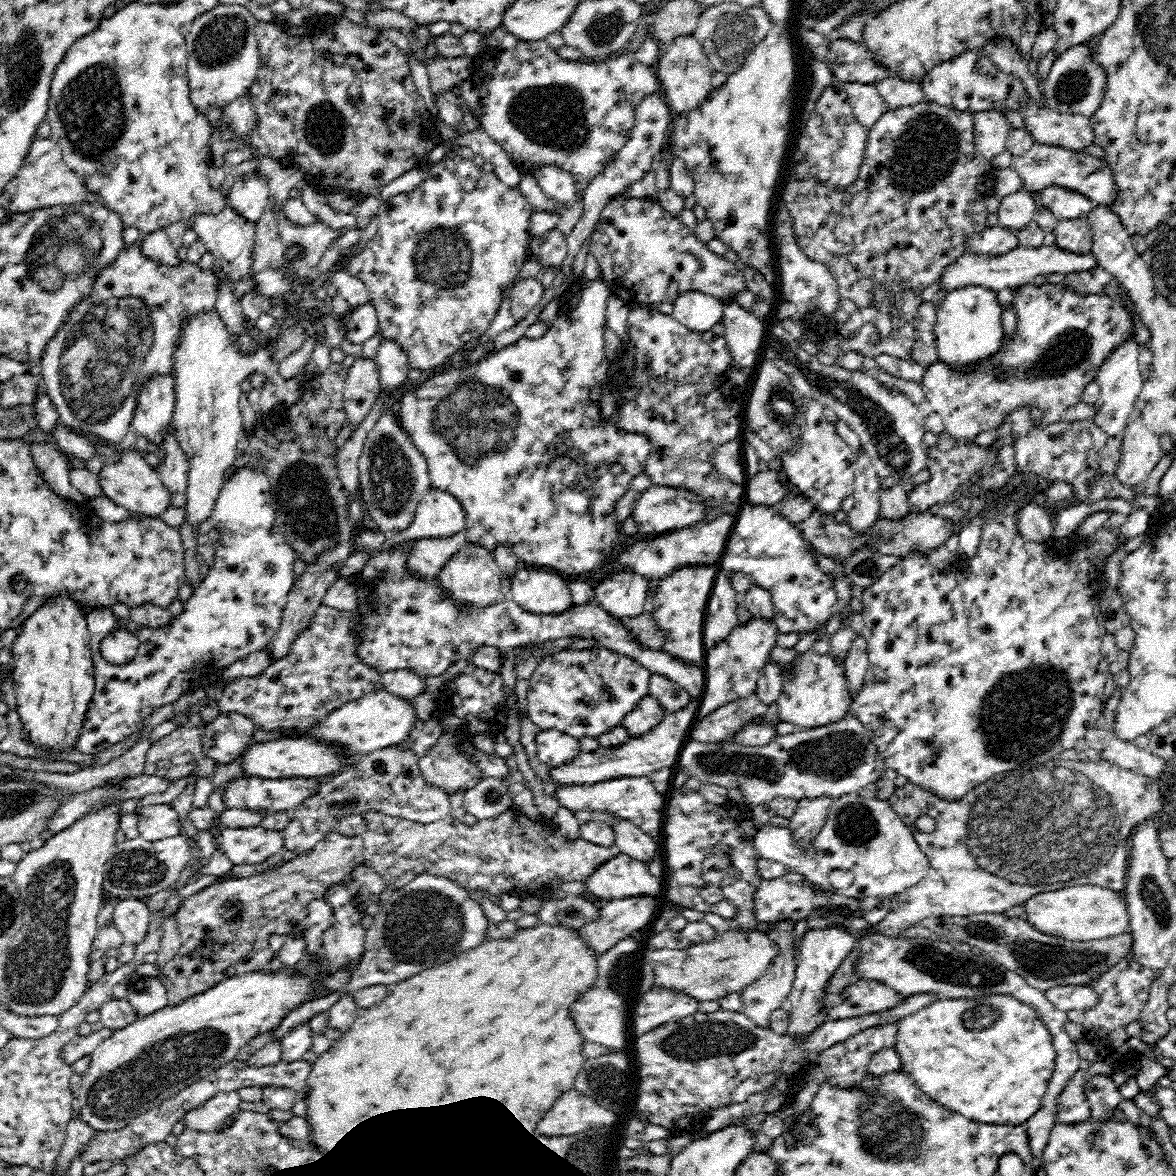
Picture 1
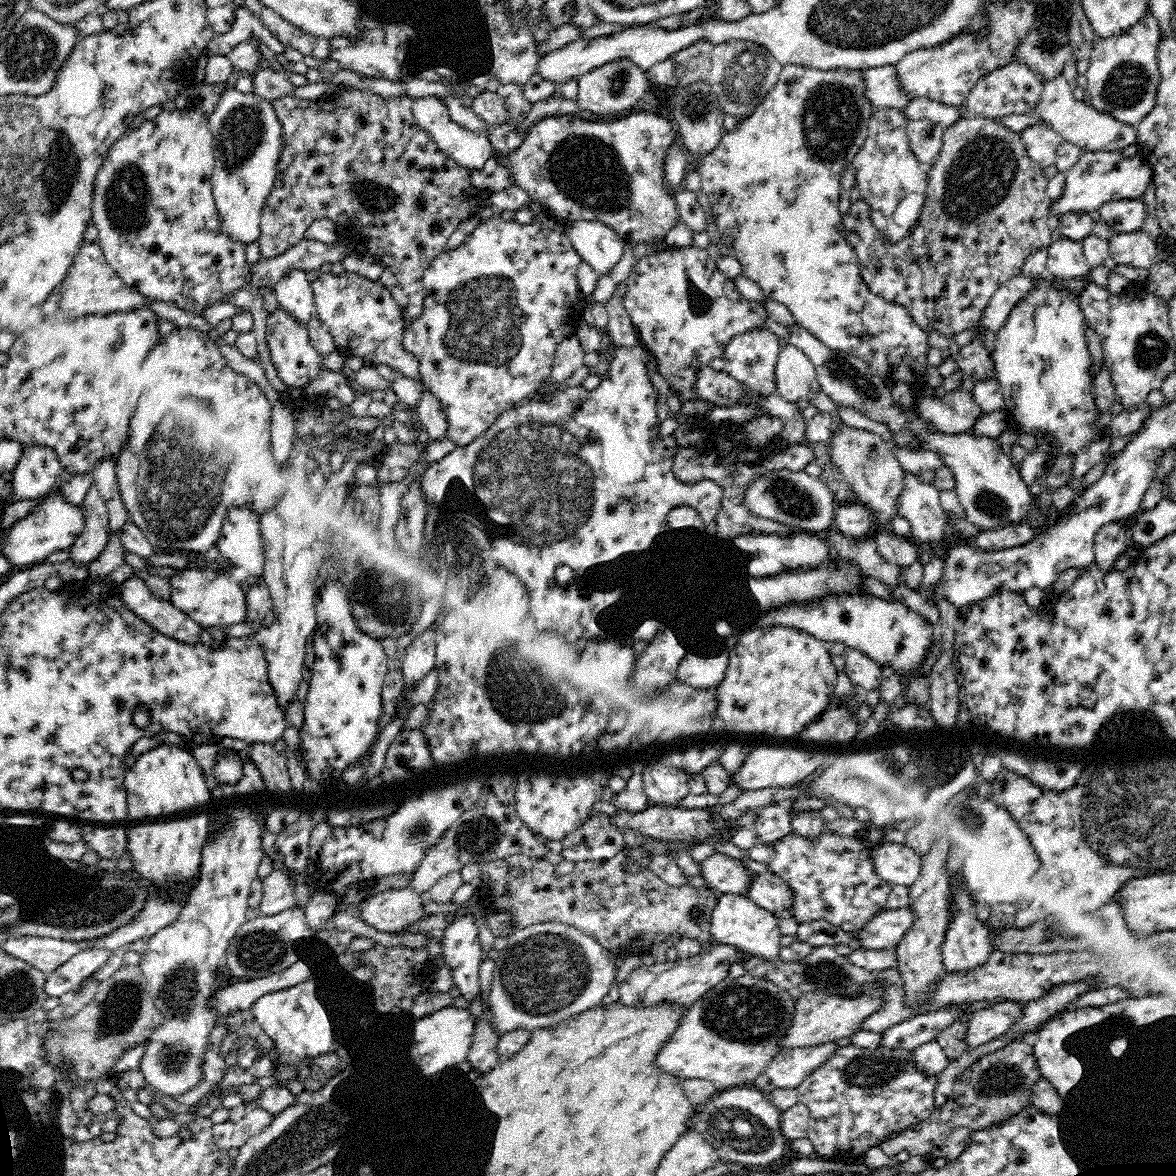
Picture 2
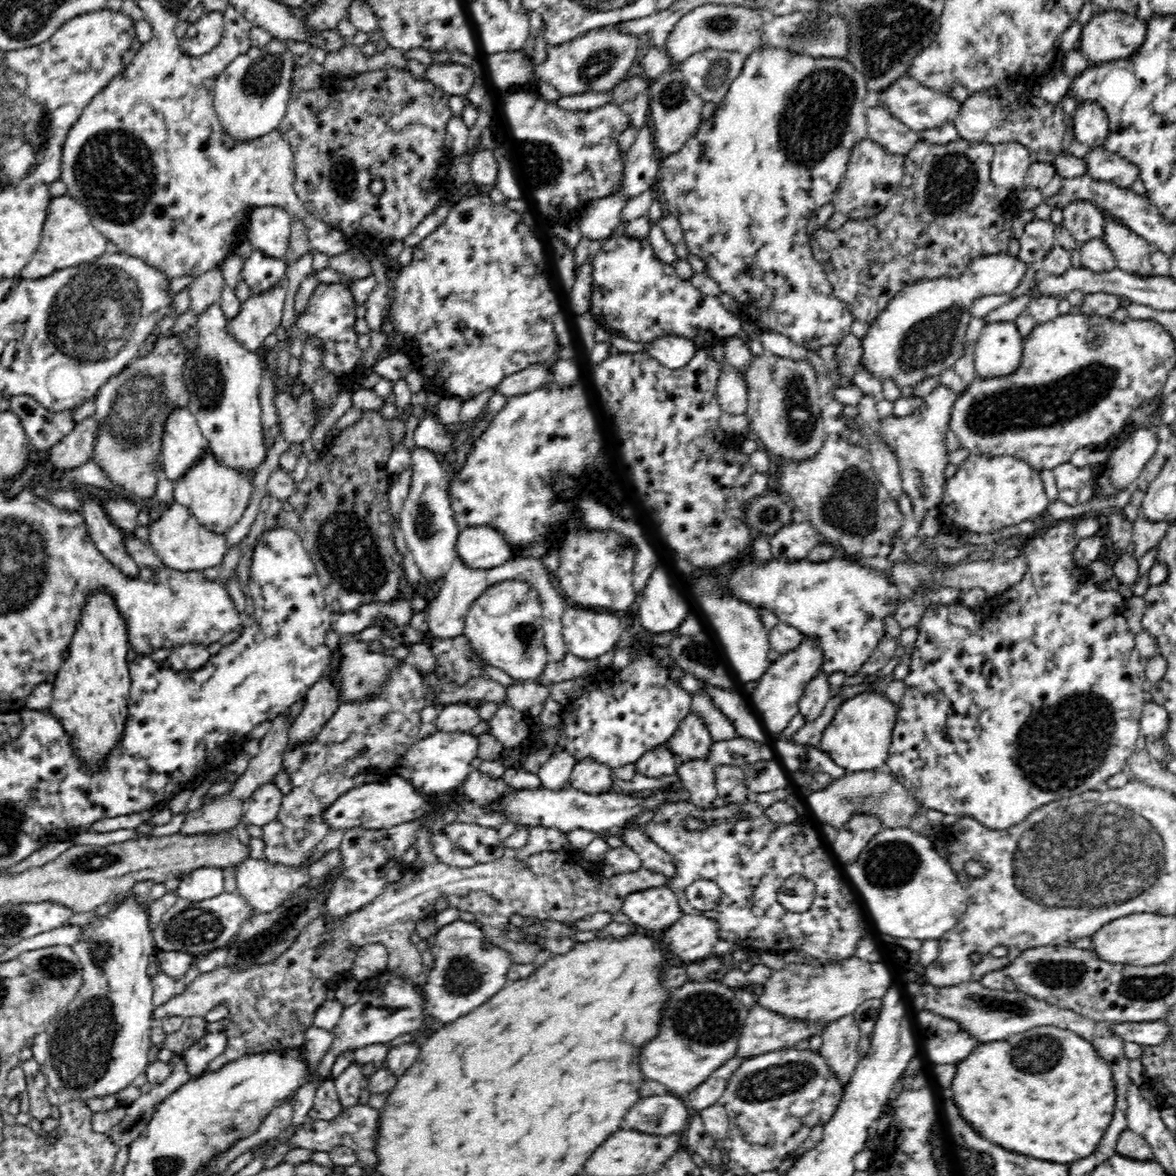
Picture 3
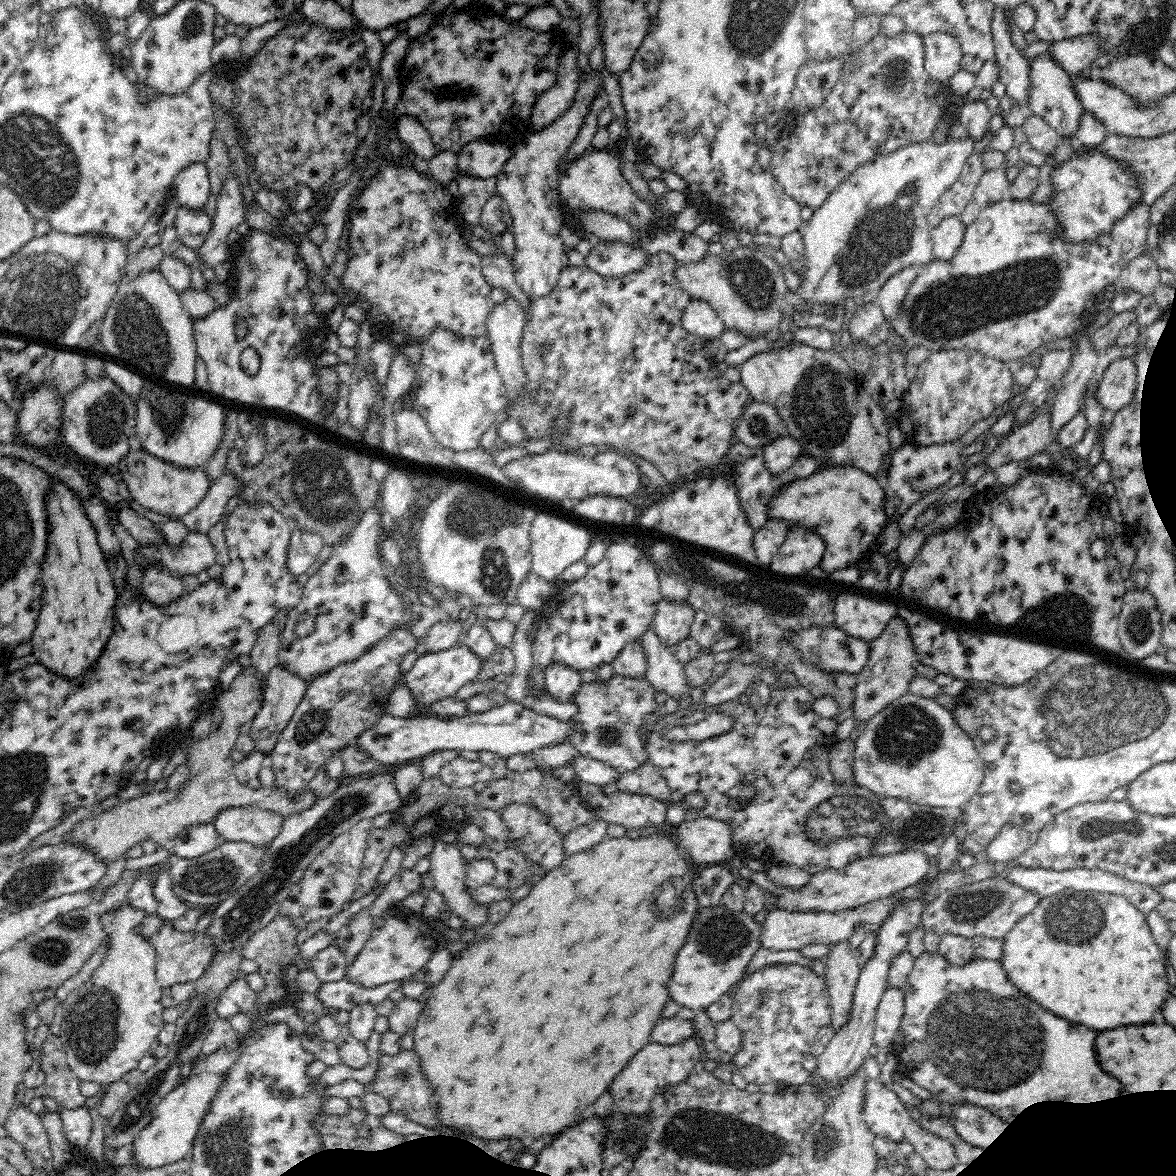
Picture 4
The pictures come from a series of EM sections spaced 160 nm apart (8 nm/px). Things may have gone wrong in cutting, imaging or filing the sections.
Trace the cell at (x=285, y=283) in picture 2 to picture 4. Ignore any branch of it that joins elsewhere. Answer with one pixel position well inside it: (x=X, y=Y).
(x=191, y=189)

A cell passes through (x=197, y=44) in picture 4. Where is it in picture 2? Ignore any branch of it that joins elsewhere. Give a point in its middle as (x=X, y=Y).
(x=247, y=132)

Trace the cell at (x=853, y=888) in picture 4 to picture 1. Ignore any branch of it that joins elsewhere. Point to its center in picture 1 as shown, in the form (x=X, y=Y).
(x=730, y=964)

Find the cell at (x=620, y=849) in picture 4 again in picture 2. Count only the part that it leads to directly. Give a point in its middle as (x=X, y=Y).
(x=553, y=1156)

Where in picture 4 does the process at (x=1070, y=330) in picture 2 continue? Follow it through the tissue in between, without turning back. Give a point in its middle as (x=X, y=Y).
(x=947, y=238)

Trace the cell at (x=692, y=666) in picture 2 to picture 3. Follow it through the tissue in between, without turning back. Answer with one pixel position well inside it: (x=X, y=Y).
(x=666, y=606)

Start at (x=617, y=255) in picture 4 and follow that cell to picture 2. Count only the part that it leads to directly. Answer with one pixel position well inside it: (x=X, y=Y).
(x=751, y=358)

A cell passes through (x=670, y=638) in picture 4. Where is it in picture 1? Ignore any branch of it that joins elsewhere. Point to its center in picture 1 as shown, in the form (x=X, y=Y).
(x=648, y=714)

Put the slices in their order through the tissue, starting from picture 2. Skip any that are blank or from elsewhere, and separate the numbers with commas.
2, 1, 3, 4

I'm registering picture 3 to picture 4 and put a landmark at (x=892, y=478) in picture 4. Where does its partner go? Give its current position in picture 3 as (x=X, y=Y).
(x=919, y=573)

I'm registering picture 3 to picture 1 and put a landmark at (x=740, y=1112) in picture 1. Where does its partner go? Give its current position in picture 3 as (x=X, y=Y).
(x=821, y=1147)

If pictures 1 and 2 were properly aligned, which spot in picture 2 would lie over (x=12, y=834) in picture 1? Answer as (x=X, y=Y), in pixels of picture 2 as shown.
(x=139, y=926)

